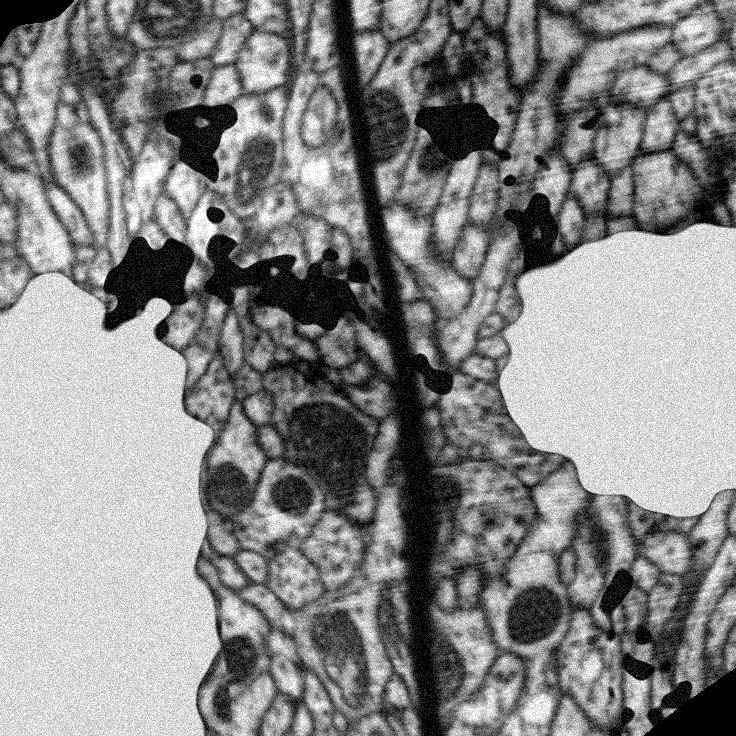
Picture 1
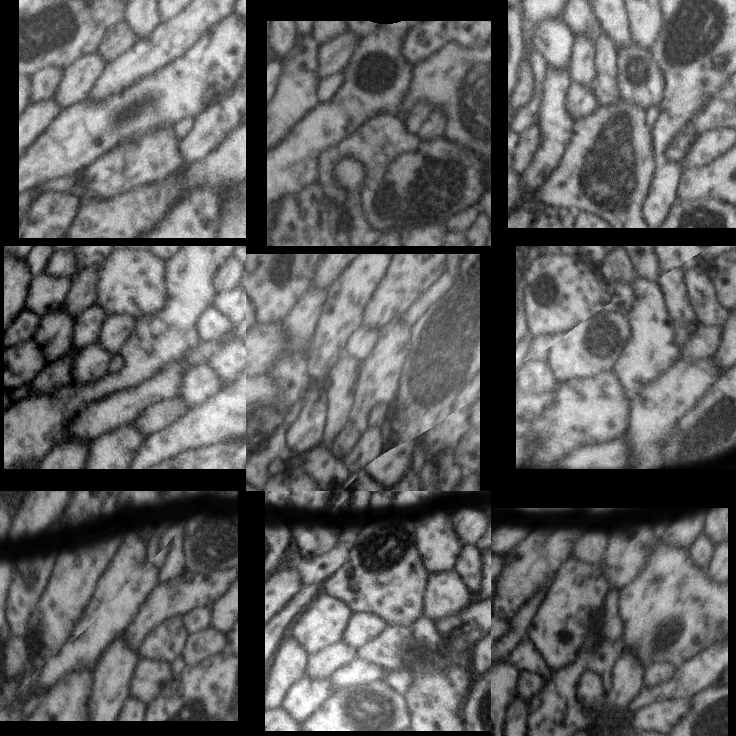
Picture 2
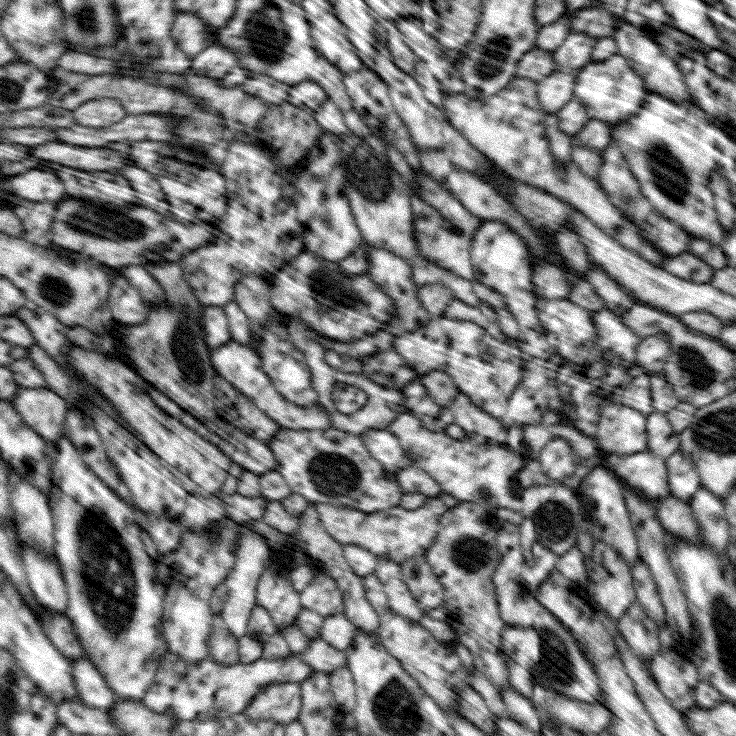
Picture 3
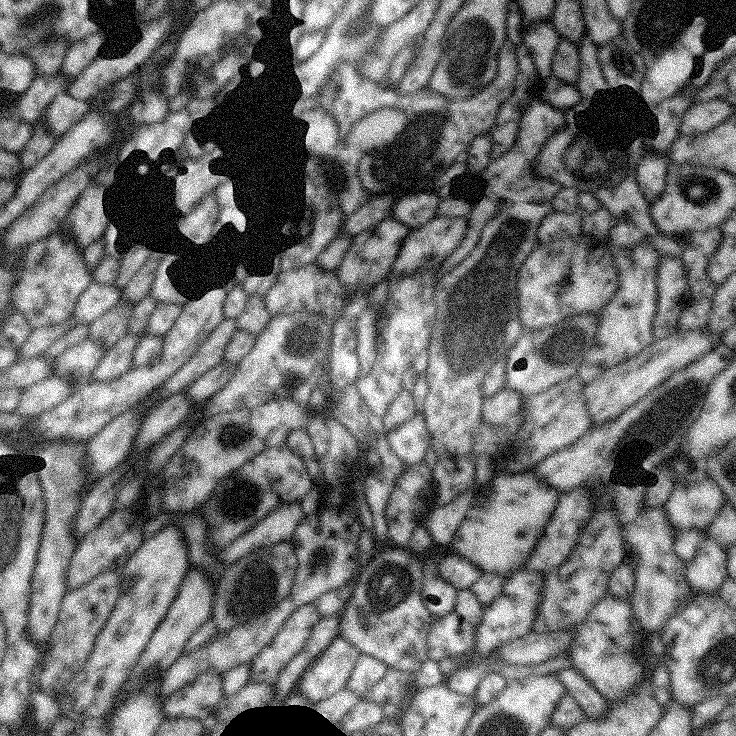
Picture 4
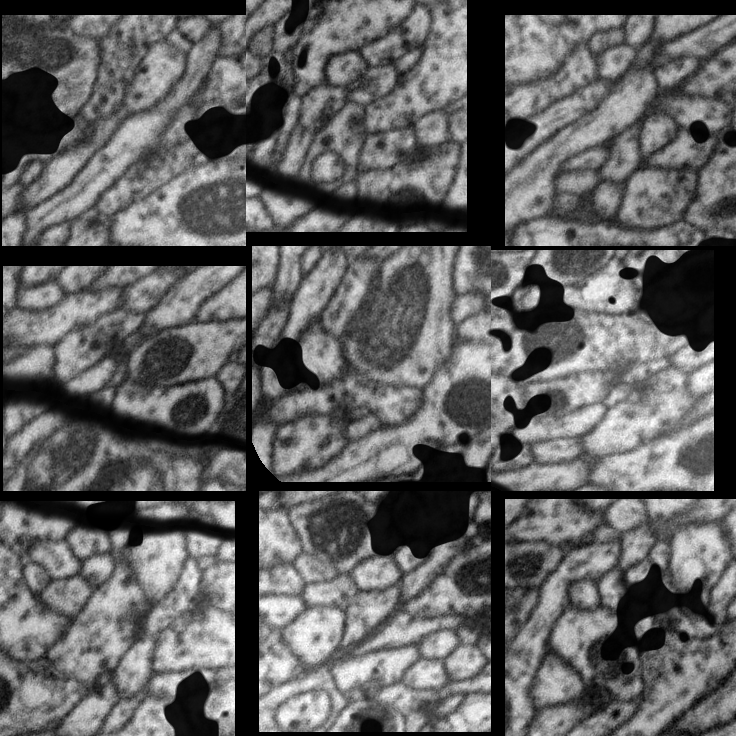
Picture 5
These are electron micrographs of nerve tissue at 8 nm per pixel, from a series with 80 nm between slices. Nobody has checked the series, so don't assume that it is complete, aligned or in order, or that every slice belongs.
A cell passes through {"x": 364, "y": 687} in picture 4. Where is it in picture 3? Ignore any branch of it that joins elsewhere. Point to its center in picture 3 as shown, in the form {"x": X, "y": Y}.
{"x": 636, "y": 394}

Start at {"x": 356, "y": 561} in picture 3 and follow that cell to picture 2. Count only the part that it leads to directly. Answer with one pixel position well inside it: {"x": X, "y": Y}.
{"x": 199, "y": 384}

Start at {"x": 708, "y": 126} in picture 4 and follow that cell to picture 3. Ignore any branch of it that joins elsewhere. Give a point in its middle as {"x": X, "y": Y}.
{"x": 189, "y": 31}

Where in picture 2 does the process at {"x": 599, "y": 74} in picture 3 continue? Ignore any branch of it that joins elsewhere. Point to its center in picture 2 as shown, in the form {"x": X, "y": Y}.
{"x": 666, "y": 614}

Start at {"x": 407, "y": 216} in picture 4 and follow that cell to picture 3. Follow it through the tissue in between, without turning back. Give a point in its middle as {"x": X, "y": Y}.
{"x": 217, "y": 329}

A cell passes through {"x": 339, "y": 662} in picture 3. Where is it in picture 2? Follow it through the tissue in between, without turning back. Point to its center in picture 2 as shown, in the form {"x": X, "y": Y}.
{"x": 55, "y": 339}

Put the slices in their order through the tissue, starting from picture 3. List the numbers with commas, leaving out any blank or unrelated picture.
3, 5, 1, 2, 4

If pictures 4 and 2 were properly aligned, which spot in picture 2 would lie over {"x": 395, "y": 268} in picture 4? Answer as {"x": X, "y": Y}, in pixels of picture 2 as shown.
{"x": 379, "y": 304}

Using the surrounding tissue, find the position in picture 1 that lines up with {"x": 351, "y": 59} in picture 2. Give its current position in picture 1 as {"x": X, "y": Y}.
{"x": 563, "y": 606}

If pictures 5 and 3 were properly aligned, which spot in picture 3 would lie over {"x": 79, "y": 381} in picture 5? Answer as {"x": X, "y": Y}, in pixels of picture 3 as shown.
{"x": 343, "y": 94}

